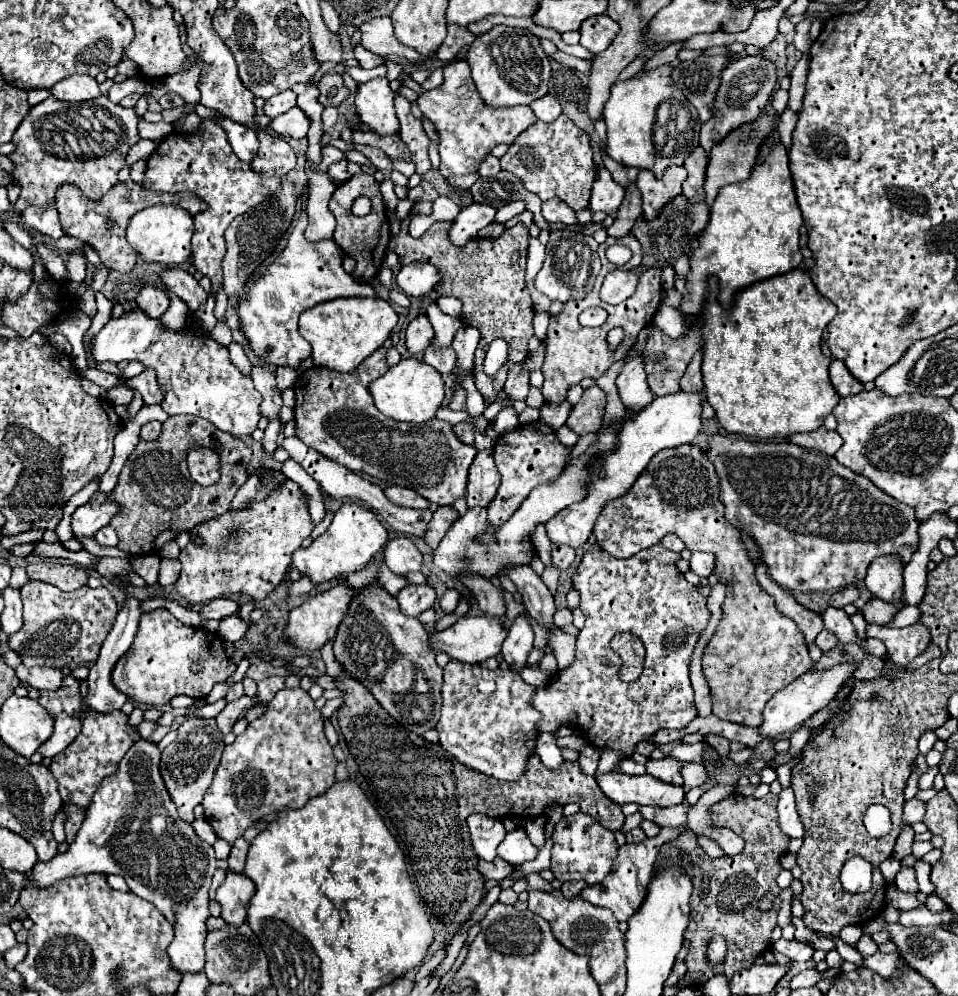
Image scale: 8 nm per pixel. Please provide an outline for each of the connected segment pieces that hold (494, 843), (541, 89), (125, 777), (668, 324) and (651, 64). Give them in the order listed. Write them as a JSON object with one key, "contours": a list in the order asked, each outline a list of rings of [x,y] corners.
{"contours":[[[[471,814],[467,818],[467,824],[471,832],[471,844],[477,856],[483,860],[493,860],[497,856],[499,842],[507,834],[501,818],[491,818],[487,814]]],[[[503,24],[493,26],[489,32],[475,38],[465,60],[471,66],[471,76],[475,78],[479,94],[491,106],[531,104],[547,94],[551,62],[541,48],[541,38],[527,28],[511,28]]],[[[141,738],[123,756],[117,774],[99,784],[83,826],[67,852],[55,854],[47,862],[37,862],[25,876],[25,888],[49,888],[59,880],[89,872],[119,874],[133,894],[155,904],[155,908],[173,922],[175,938],[167,948],[171,968],[181,974],[197,974],[203,972],[205,966],[207,890],[215,872],[215,860],[213,846],[203,842],[191,824],[179,820],[159,774],[157,744]]],[[[661,306],[659,312],[655,312],[655,320],[653,326],[657,326],[661,332],[665,332],[669,338],[679,338],[685,332],[685,316],[677,310],[677,308],[669,308],[669,306]]],[[[671,44],[669,48],[657,52],[653,58],[649,58],[645,64],[643,64],[643,70],[649,70],[649,68],[659,68],[663,64],[669,64],[677,58],[677,52],[679,52],[679,46],[677,44]]]]}

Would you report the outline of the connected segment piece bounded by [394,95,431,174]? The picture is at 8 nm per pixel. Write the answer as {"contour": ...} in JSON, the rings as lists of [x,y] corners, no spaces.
{"contour":[[[401,95],[395,96],[394,108],[400,124],[399,136],[411,150],[411,160],[417,166],[417,174],[429,172],[431,168],[431,162],[427,156],[429,138],[421,126],[421,120],[417,120],[411,114],[411,102]]]}

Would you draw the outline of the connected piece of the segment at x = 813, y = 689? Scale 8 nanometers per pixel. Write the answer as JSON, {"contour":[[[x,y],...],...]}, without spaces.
{"contour":[[[839,664],[835,668],[823,670],[823,672],[805,672],[803,676],[799,676],[797,680],[793,680],[789,686],[785,686],[783,690],[779,690],[765,706],[763,710],[763,724],[759,726],[759,734],[765,740],[773,740],[779,734],[791,732],[793,728],[797,728],[799,724],[803,724],[805,720],[809,720],[817,710],[821,710],[823,706],[827,706],[835,694],[839,692],[839,688],[853,676],[853,666],[849,664]]]}

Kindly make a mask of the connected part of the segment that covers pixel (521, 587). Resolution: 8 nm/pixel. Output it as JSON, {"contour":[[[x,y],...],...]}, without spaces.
{"contour":[[[513,566],[503,572],[515,586],[517,592],[523,594],[523,606],[527,614],[541,626],[547,628],[547,632],[553,630],[553,614],[555,614],[555,602],[551,592],[545,588],[539,574],[535,574],[529,566]]]}

